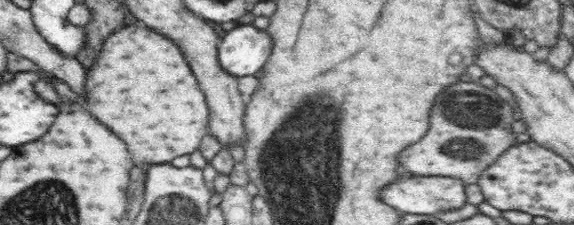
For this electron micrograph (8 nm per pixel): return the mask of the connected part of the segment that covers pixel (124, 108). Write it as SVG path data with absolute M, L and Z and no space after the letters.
M135 25L122 26L119 31L108 36L105 42L104 48L96 56L96 62L86 71L86 100L82 106L88 106L88 110L100 118L100 122L124 138L124 142L128 142L128 150L132 150L133 166L137 169L148 164L170 163L178 156L194 152L208 132L208 104L178 46L148 28Z

